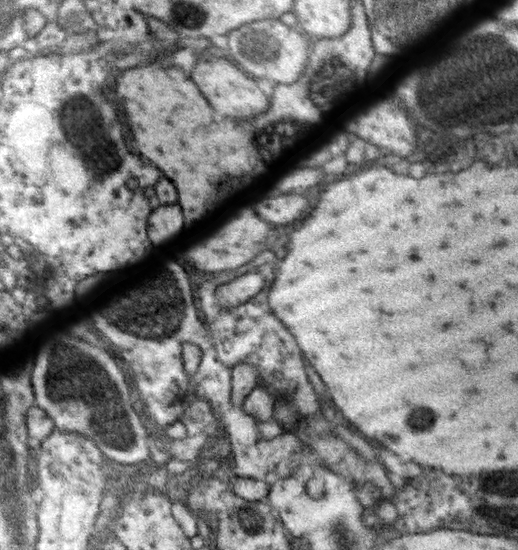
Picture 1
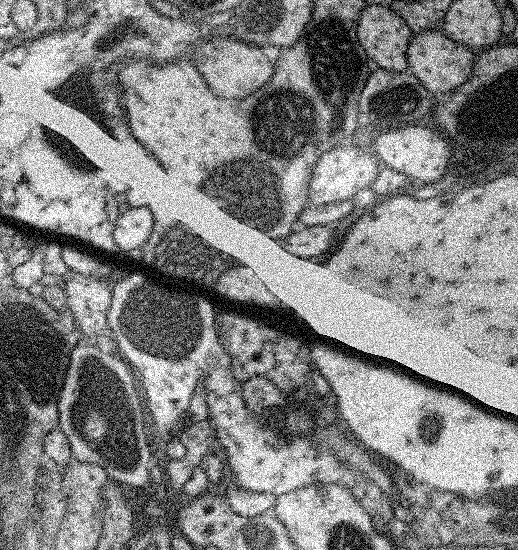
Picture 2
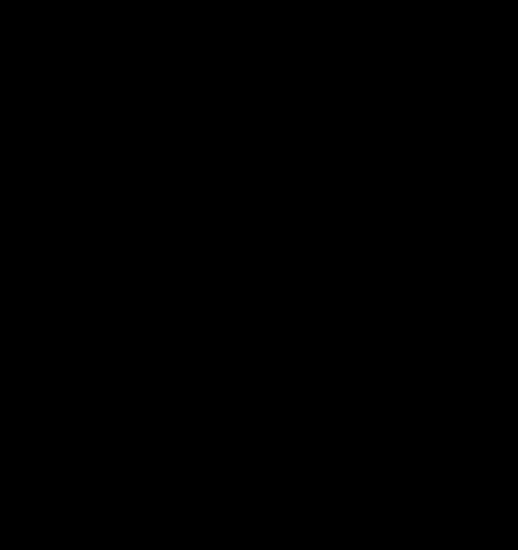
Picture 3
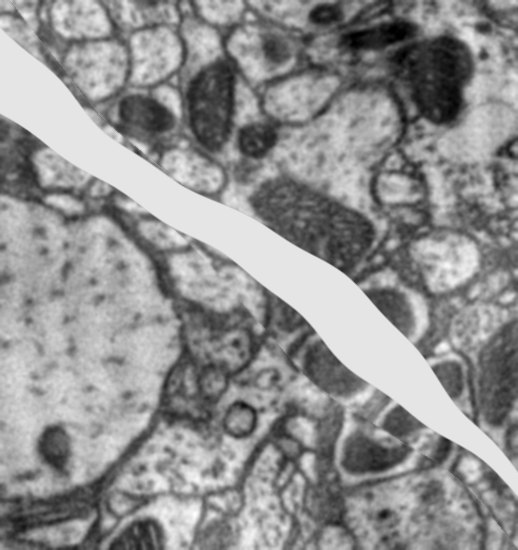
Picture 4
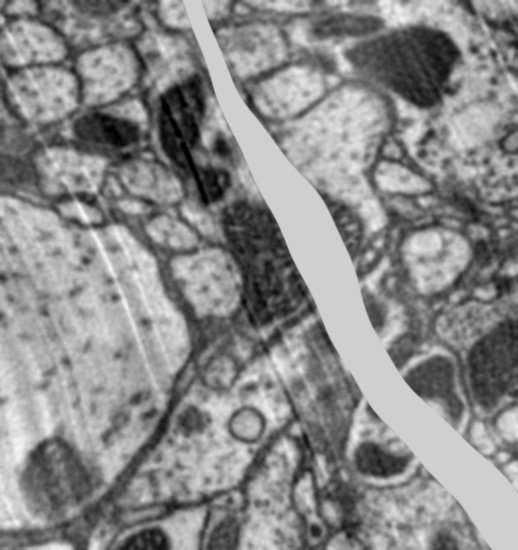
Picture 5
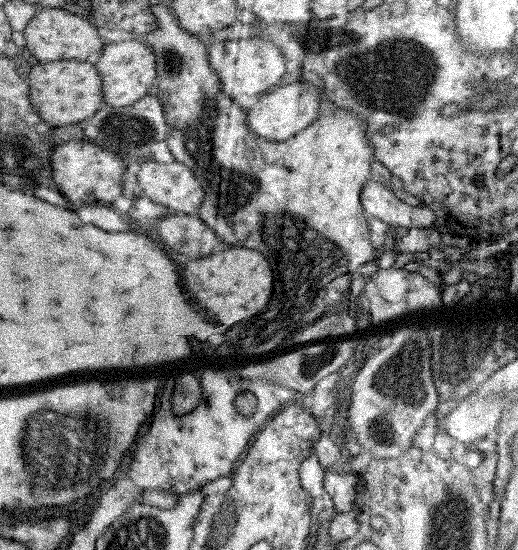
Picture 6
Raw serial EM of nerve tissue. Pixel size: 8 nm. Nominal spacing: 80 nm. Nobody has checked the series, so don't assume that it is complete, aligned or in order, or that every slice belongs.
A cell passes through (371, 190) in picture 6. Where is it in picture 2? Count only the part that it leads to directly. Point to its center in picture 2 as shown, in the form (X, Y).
(133, 230)

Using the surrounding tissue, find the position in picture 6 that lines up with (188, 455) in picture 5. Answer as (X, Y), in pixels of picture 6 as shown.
(186, 436)

